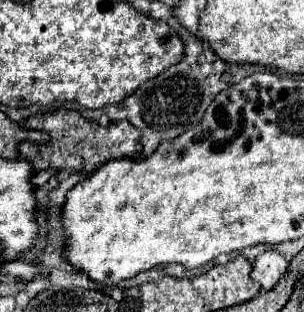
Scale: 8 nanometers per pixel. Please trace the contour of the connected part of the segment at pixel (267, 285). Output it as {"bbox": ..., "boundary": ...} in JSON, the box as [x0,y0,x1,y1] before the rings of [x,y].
{"bbox":[252,250,288,290],"boundary":[[[266,250],[262,252],[252,268],[252,278],[262,284],[262,290],[270,290],[280,276],[284,276],[288,268],[288,260],[278,252],[278,250]]]}

